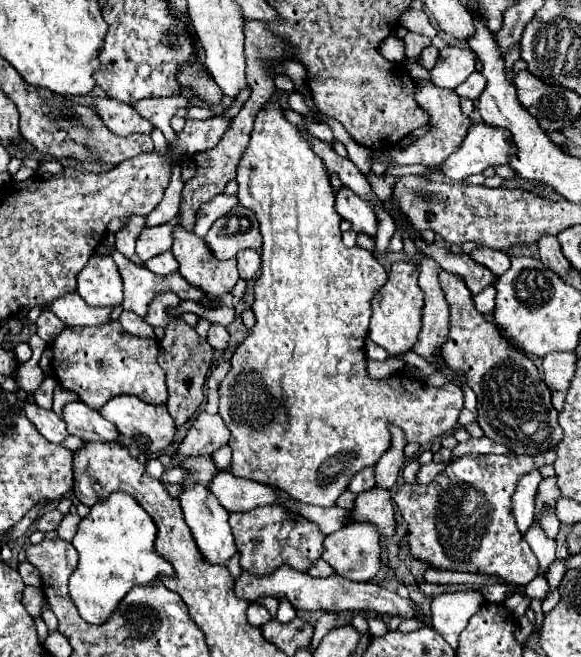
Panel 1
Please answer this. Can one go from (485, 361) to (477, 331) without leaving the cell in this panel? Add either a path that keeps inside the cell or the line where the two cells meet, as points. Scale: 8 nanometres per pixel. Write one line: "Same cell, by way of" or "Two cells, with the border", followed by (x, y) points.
Same cell, by way of (485, 347)

